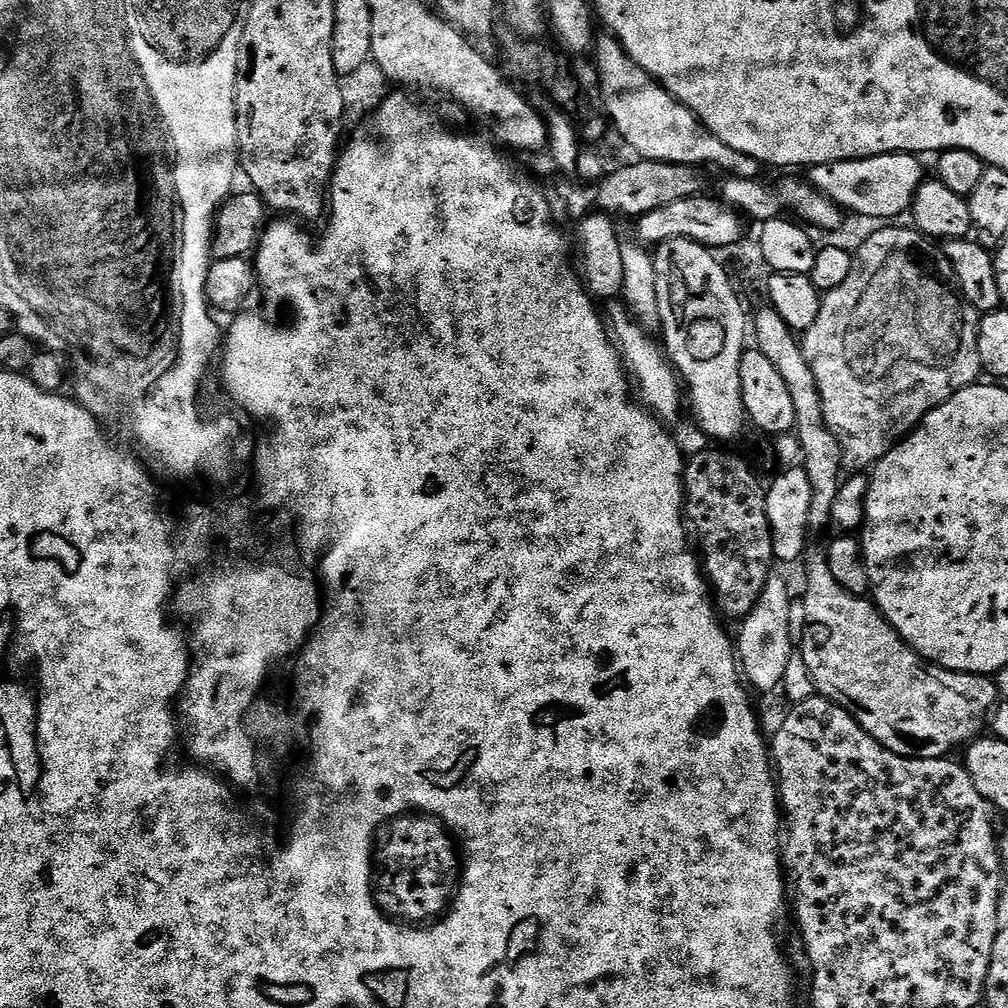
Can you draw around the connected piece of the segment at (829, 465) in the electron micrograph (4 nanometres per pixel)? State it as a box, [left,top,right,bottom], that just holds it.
[754,306,844,529]

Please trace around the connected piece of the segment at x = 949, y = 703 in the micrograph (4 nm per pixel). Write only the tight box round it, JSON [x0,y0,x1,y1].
[798,547,1001,760]

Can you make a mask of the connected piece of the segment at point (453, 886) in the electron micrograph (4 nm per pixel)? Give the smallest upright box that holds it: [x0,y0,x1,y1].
[374,814,462,922]

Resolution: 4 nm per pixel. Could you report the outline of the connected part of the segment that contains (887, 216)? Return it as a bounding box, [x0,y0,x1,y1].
[806,152,926,222]

